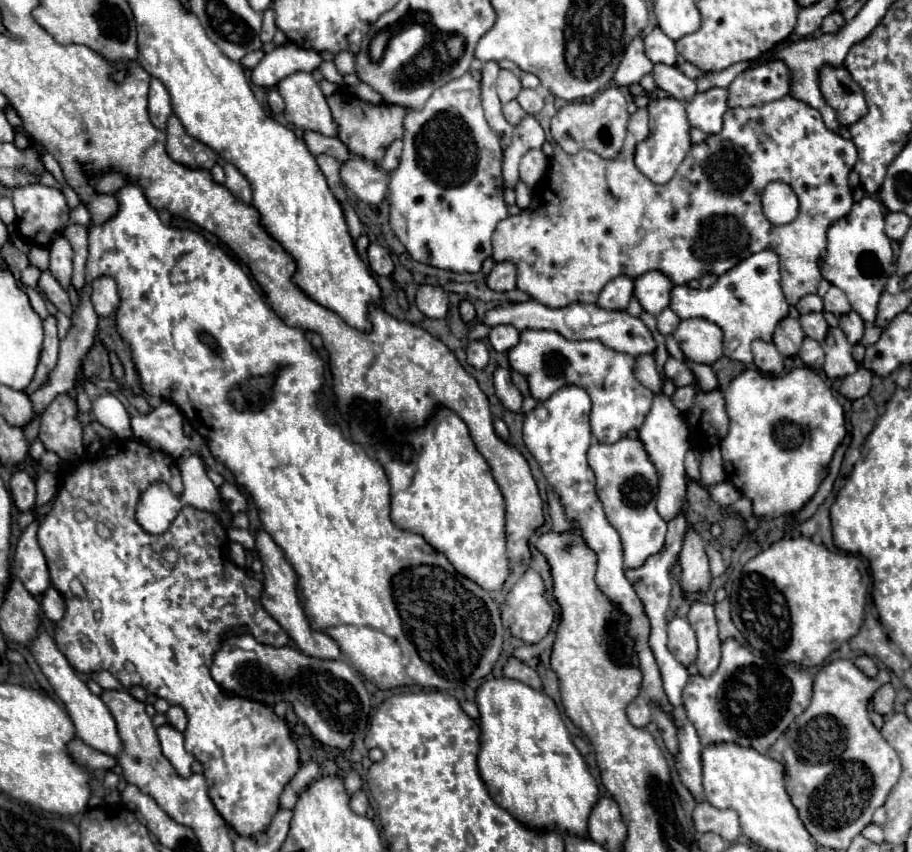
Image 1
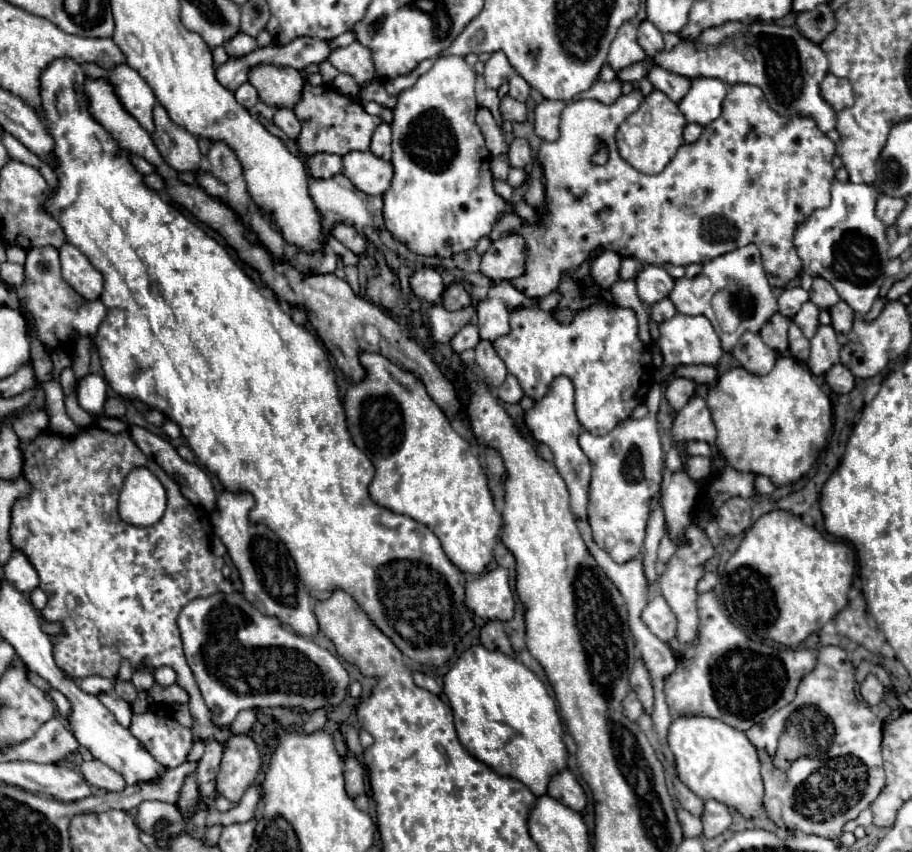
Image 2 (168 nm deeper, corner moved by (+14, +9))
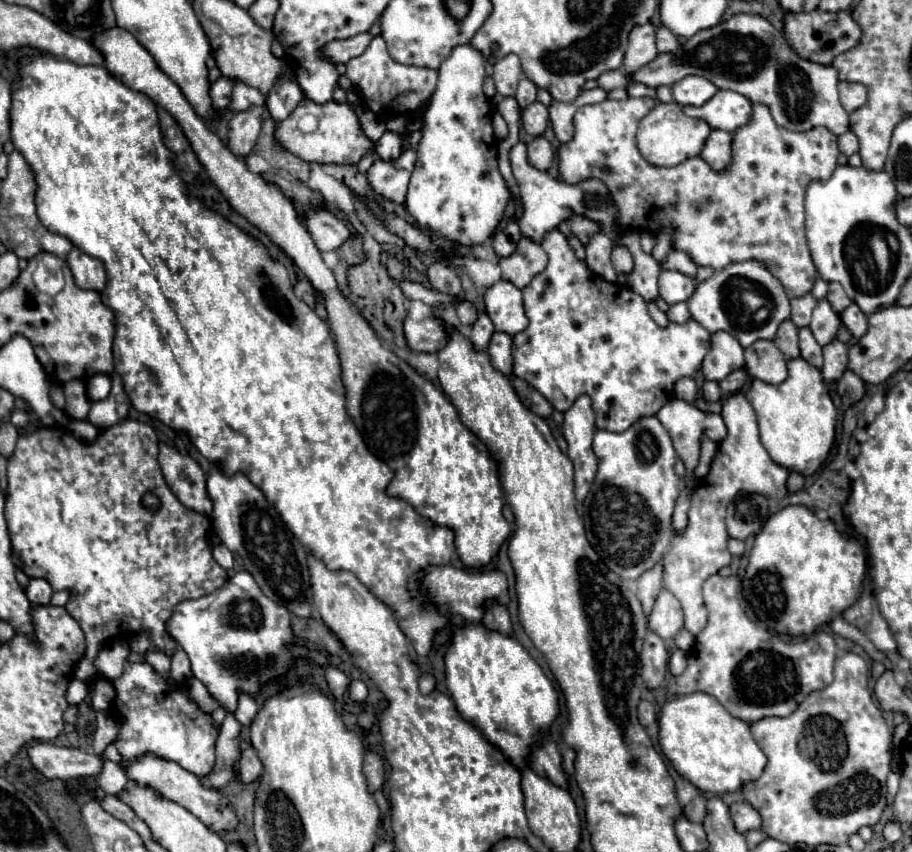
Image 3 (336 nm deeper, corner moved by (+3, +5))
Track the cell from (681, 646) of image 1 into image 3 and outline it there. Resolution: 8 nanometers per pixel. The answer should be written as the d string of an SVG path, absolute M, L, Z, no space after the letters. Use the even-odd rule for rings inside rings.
M662 589L658 593L658 597L654 601L654 607L652 607L652 613L650 613L648 625L662 639L672 639L684 627L680 601L670 591Z

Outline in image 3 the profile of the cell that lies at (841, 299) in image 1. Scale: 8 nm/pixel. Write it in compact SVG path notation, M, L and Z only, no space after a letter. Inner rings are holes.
M830 283L828 303L832 305L832 309L834 309L836 313L842 313L842 311L852 303L852 299L844 293L844 289L842 289L842 285L840 285L840 283Z

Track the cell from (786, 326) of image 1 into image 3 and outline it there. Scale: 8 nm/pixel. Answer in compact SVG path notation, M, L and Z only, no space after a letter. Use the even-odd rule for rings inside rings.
M784 321L778 327L778 335L776 335L774 343L776 343L776 347L782 351L782 355L786 359L800 357L800 349L798 349L798 327L792 321Z

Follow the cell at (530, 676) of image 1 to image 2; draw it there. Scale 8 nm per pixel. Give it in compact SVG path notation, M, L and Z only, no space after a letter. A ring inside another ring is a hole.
M489 621L485 627L481 627L481 643L483 647L497 647L497 651L505 651L505 655L515 657L501 621Z

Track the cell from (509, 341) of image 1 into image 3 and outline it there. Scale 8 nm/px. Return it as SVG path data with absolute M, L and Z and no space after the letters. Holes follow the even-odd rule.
M508 281L494 283L486 289L484 303L496 331L516 335L528 327L528 317L522 305L522 291L516 285Z

